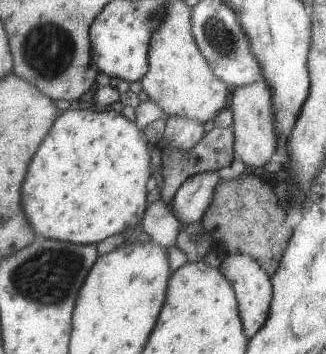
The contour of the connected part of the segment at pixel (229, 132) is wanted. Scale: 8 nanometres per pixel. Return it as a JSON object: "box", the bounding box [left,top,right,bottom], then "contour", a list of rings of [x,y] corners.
{"box":[159,126,234,205],"contour":[[[232,126],[212,128],[204,133],[203,137],[192,145],[185,153],[179,150],[163,150],[160,157],[162,185],[159,189],[160,200],[169,205],[178,187],[189,177],[201,172],[226,172],[232,159],[234,159],[234,135]]]}

